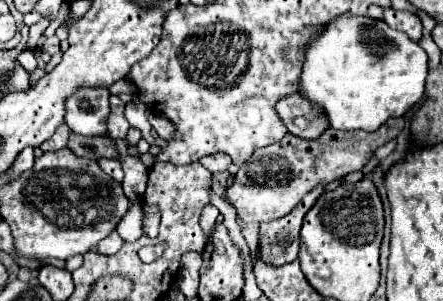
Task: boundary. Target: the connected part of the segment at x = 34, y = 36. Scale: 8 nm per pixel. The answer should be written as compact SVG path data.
M44 18L30 27L29 39L28 39L29 46L39 44L42 35L44 31L47 29L47 27L49 26L50 22L51 22L50 19Z

